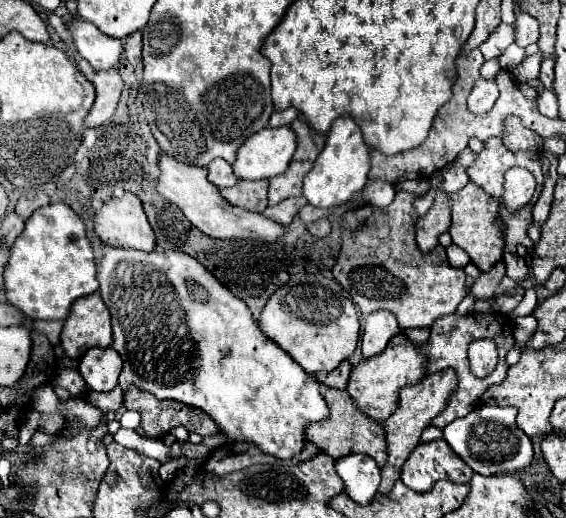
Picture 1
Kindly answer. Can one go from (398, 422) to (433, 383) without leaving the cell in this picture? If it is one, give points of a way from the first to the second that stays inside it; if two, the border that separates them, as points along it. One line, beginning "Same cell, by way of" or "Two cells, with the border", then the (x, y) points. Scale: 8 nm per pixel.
Same cell, by way of (419, 403)

